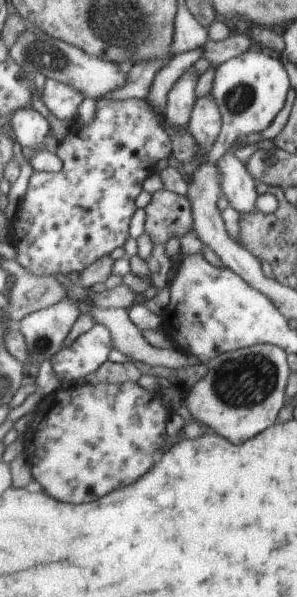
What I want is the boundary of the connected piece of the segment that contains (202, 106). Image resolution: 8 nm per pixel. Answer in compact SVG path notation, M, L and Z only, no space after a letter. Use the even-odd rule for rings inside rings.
M209 94L194 99L194 105L186 129L198 144L195 158L205 155L213 146L221 128L221 115L214 98Z

